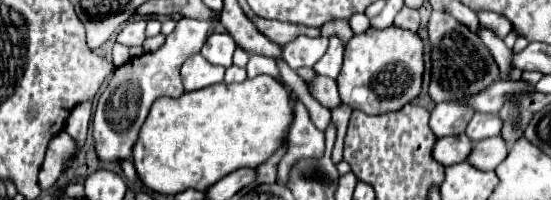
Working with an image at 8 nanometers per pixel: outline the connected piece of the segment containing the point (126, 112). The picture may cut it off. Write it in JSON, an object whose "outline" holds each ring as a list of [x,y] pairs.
{"outline":[[[182,17],[176,25],[176,29],[166,37],[166,43],[154,51],[144,53],[140,57],[132,57],[120,67],[116,67],[108,87],[98,99],[96,115],[94,115],[94,145],[96,153],[102,161],[116,163],[118,159],[130,159],[132,147],[138,139],[138,131],[152,107],[152,103],[158,97],[180,97],[184,93],[182,79],[180,79],[180,67],[182,63],[194,55],[200,53],[210,23],[198,21],[190,17]]]}

